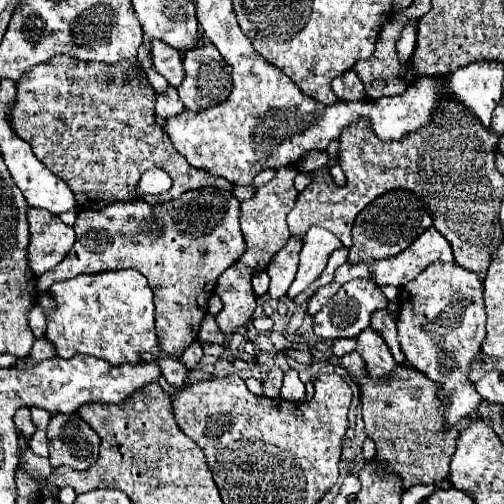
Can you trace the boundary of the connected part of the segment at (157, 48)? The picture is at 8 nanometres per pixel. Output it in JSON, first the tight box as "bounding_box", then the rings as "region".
{"bounding_box":[151,40,183,86],"region":[[[153,40],[151,42],[151,58],[155,62],[157,72],[169,82],[169,86],[179,86],[183,80],[183,62],[181,62],[181,54],[171,48],[169,44],[161,42],[161,40]]]}

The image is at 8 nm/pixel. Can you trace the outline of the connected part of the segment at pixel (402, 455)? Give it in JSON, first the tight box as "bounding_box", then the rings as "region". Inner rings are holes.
{"bounding_box":[328,352,469,490],"region":[[[351,352],[341,358],[332,355],[328,361],[334,365],[345,366],[345,370],[355,372],[355,376],[361,382],[363,390],[363,420],[369,438],[377,446],[377,460],[385,460],[389,468],[403,480],[403,490],[407,490],[413,484],[437,484],[439,480],[445,480],[449,474],[449,462],[453,456],[453,450],[457,446],[459,430],[469,422],[469,418],[461,418],[459,424],[449,430],[447,434],[443,432],[443,416],[441,416],[441,402],[437,400],[437,384],[425,378],[425,374],[419,374],[411,366],[397,366],[389,378],[379,378],[373,380],[369,378],[365,370],[365,362],[357,352]]]}

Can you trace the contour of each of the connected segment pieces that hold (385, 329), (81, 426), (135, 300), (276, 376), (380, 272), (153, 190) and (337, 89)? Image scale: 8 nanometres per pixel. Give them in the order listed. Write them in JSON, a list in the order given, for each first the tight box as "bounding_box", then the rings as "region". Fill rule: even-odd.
[{"bounding_box":[371,310,405,364],"region":[[[377,310],[377,312],[371,316],[371,328],[381,334],[381,338],[385,340],[387,348],[391,350],[395,362],[397,362],[397,364],[405,364],[405,356],[401,354],[399,342],[397,342],[397,326],[395,326],[395,320],[389,316],[387,310]]]},{"bounding_box":[49,414,99,470],"region":[[[59,414],[51,418],[49,430],[49,462],[53,468],[69,466],[87,470],[97,460],[99,436],[77,414]]]},{"bounding_box":[45,270,159,364],"region":[[[115,270],[99,272],[99,274],[79,274],[75,278],[53,284],[47,294],[55,302],[55,310],[47,316],[47,332],[45,338],[57,348],[57,356],[71,358],[75,354],[91,354],[109,364],[137,364],[143,352],[159,354],[155,324],[153,324],[153,292],[147,280],[135,270]]]},{"bounding_box":[263,366,283,398],"region":[[[273,366],[263,382],[263,396],[267,398],[279,398],[279,390],[281,390],[281,384],[283,384],[283,370],[279,366]]]},{"bounding_box":[307,226,453,316],"region":[[[431,226],[431,228],[427,228],[409,248],[405,248],[401,254],[397,254],[397,256],[393,256],[393,258],[381,258],[381,260],[365,262],[365,264],[349,264],[349,262],[345,262],[343,266],[339,266],[339,268],[335,270],[333,282],[327,284],[327,286],[323,286],[323,288],[319,288],[319,290],[311,296],[309,306],[307,306],[307,314],[309,314],[309,316],[315,316],[315,314],[331,300],[331,296],[337,294],[337,290],[339,290],[343,284],[347,284],[349,280],[365,278],[365,280],[373,280],[377,286],[393,284],[393,286],[401,288],[401,286],[405,286],[405,282],[413,280],[419,272],[423,272],[427,266],[435,264],[435,262],[443,262],[443,264],[445,264],[445,262],[451,262],[451,260],[453,260],[453,250],[451,250],[449,242]]]},{"bounding_box":[137,168,171,194],"region":[[[151,168],[141,176],[141,184],[137,190],[141,194],[161,194],[171,188],[171,178],[160,168]]]},{"bounding_box":[333,70,365,100],"region":[[[347,70],[343,76],[333,80],[333,92],[339,96],[339,100],[363,100],[365,98],[363,83],[353,70]]]}]

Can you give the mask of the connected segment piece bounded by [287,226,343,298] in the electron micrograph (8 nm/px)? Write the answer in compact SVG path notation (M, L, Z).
M311 226L303 236L303 250L301 250L301 262L299 272L289 288L289 296L295 298L299 292L303 292L313 280L319 278L323 268L327 266L327 258L331 252L339 250L343 244L341 240L331 234L329 230L321 226Z

